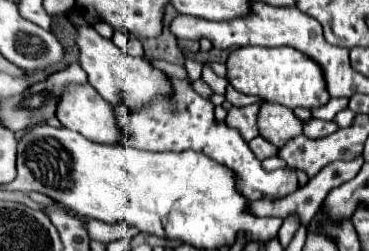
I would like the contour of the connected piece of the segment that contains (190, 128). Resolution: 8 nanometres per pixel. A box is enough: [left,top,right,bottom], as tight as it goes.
[114,78,298,200]

